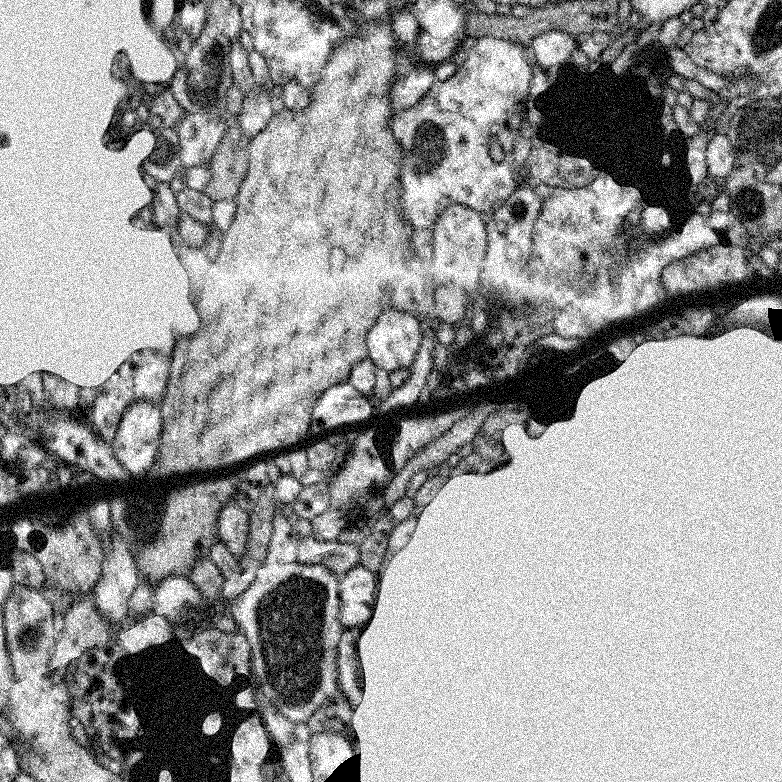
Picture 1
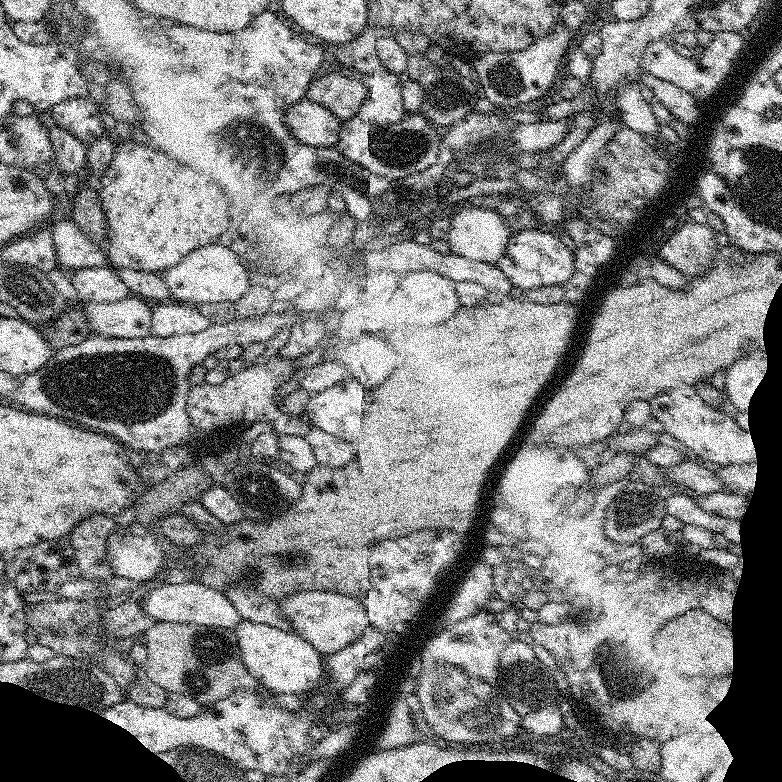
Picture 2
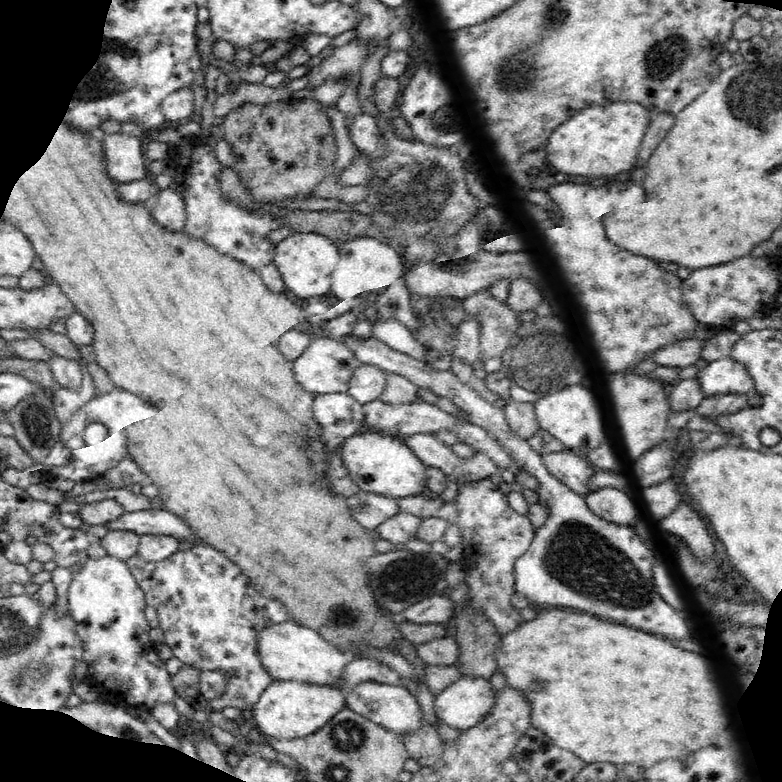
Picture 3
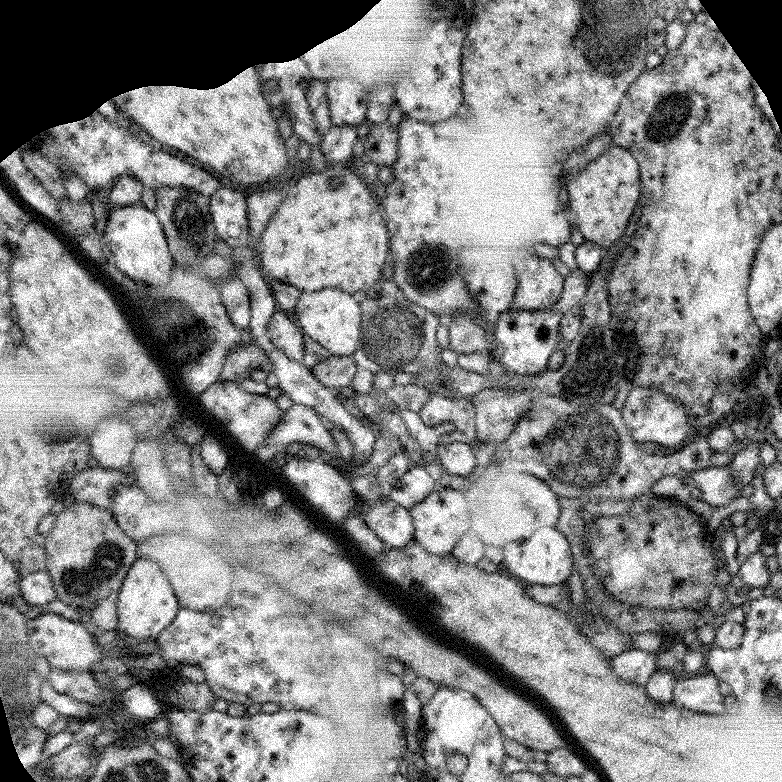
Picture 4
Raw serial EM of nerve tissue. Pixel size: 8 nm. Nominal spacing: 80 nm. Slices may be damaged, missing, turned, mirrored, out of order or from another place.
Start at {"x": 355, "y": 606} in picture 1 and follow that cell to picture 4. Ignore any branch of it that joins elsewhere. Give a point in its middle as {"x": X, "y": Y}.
{"x": 283, "y": 331}

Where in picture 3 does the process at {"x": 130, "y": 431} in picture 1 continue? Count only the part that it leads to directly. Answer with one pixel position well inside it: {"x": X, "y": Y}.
{"x": 290, "y": 649}

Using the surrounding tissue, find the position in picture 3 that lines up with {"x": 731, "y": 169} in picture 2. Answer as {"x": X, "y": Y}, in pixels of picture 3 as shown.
{"x": 129, "y": 77}

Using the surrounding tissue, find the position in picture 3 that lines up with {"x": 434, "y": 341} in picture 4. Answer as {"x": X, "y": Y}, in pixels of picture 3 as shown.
{"x": 530, "y": 316}

